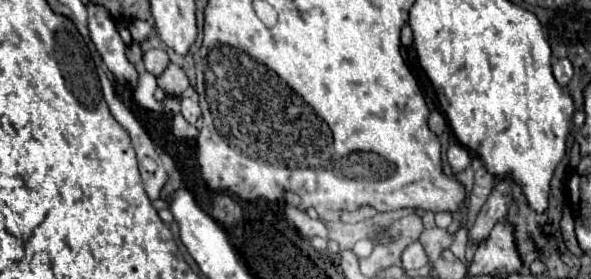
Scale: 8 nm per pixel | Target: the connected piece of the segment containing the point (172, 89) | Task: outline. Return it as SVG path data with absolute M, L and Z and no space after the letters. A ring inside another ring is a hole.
M169 64L165 68L165 72L157 78L157 86L169 96L181 96L183 90L189 86L189 78L185 76L183 68L179 68L175 64Z

